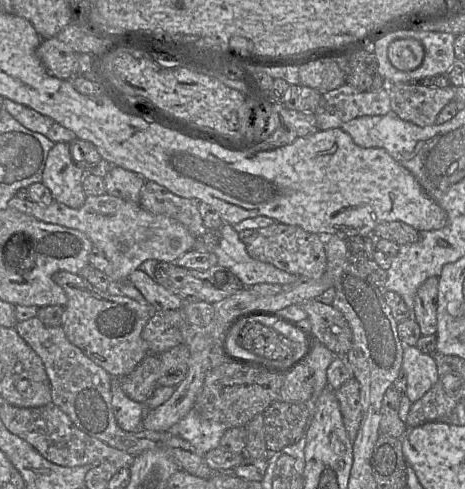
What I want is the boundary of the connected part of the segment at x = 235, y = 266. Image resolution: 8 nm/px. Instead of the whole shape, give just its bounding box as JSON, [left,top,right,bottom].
[214,223,299,287]

